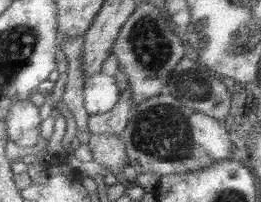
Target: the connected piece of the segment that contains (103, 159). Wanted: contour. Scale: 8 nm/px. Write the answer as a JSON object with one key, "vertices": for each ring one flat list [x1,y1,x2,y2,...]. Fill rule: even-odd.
{"vertices":[[91,134,87,144,93,155,93,162,102,164,107,171,119,173,127,166,128,156,120,135]]}

